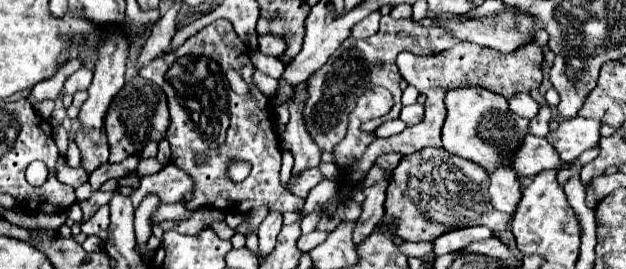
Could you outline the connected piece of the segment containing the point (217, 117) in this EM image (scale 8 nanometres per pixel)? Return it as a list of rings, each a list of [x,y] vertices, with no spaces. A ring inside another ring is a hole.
[[[216,20],[210,26],[202,28],[198,34],[190,36],[176,52],[170,52],[162,58],[152,60],[148,66],[140,70],[140,76],[150,78],[154,84],[158,84],[166,98],[168,98],[168,108],[170,108],[170,126],[164,134],[164,138],[170,142],[172,148],[172,164],[182,168],[192,180],[194,180],[194,192],[192,200],[184,202],[186,210],[198,210],[198,208],[216,208],[222,212],[232,212],[232,214],[246,214],[252,208],[258,206],[268,206],[270,210],[296,210],[304,206],[304,198],[294,196],[288,192],[288,188],[280,186],[278,172],[280,172],[280,138],[276,138],[274,132],[274,122],[272,122],[272,110],[270,102],[264,94],[256,90],[252,84],[252,62],[246,44],[238,38],[234,32],[232,24],[228,20]],[[236,68],[240,76],[248,82],[248,94],[238,96],[230,90],[228,80],[226,80],[226,70]],[[232,158],[244,158],[252,162],[252,172],[244,182],[234,184],[232,180],[226,178],[226,166]]]

